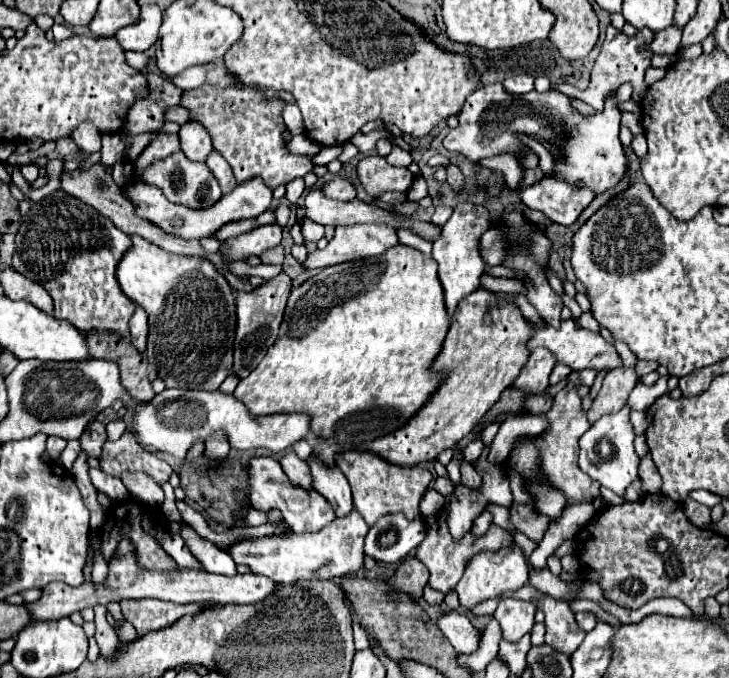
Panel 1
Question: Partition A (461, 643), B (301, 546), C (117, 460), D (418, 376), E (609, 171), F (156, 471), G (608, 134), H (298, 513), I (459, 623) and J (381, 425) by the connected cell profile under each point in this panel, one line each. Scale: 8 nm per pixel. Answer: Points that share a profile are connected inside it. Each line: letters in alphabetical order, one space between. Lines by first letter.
A I
B
C F
D J
E G
H

